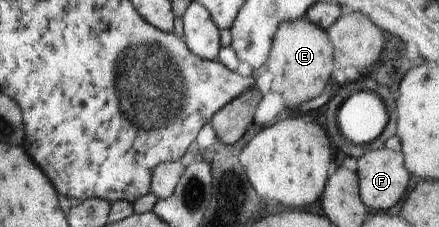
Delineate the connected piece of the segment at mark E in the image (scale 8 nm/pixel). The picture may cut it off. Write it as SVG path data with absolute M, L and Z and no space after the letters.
M306 17L286 22L277 28L266 63L273 77L270 90L280 94L285 108L290 110L317 98L329 83L335 68L333 46L327 31L311 24Z

